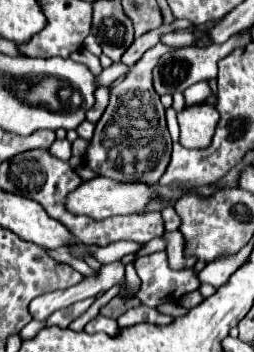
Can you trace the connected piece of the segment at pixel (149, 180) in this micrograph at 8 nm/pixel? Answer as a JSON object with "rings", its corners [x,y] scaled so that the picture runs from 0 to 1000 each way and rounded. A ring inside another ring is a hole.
{"rings":[[[618,125],[587,136],[547,176],[516,188],[500,216],[437,244],[429,301],[413,307],[398,341],[374,352],[366,392],[335,432],[335,466],[374,489],[476,517],[555,517],[602,528],[626,517],[642,489],[657,483],[673,449],[673,386],[650,352],[650,313],[634,284],[594,239],[594,199],[618,182],[642,148],[673,142],[650,125]]]}

